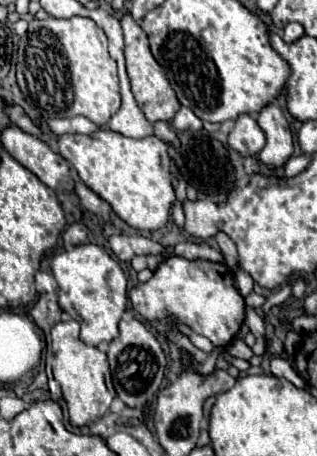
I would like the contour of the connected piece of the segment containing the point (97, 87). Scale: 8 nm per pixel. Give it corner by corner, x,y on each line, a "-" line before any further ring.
86,17
30,21
28,47
24,65
16,67
18,87
26,103
42,117
74,117
84,115
98,127
104,127
120,109
120,87
116,61
108,55
108,39
104,31

